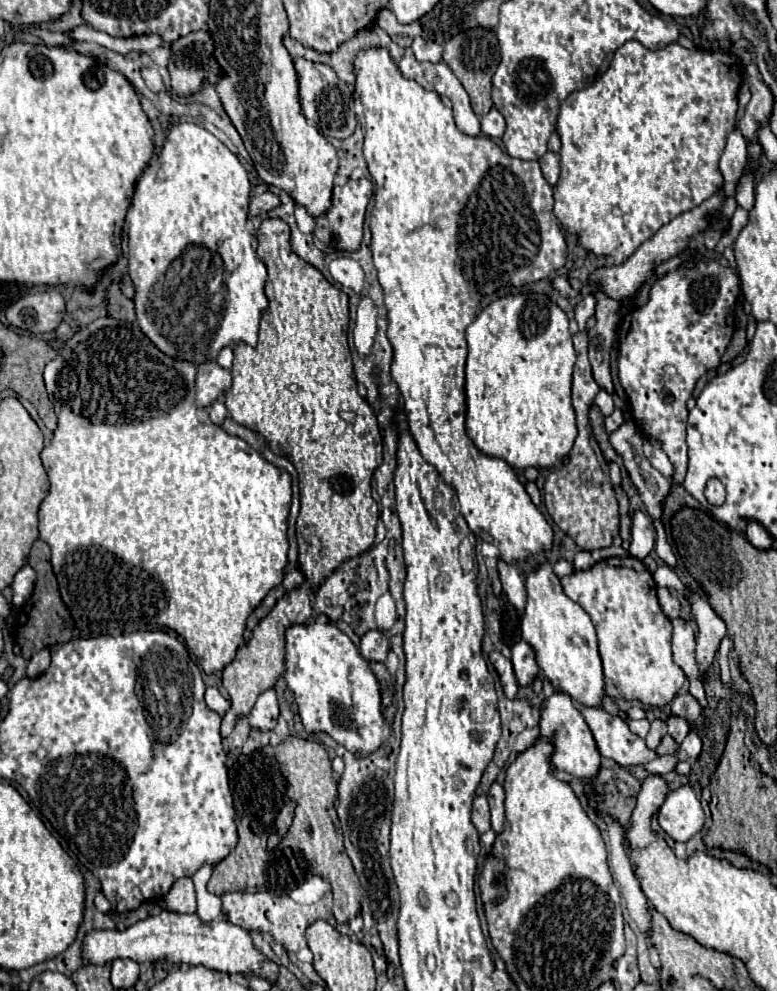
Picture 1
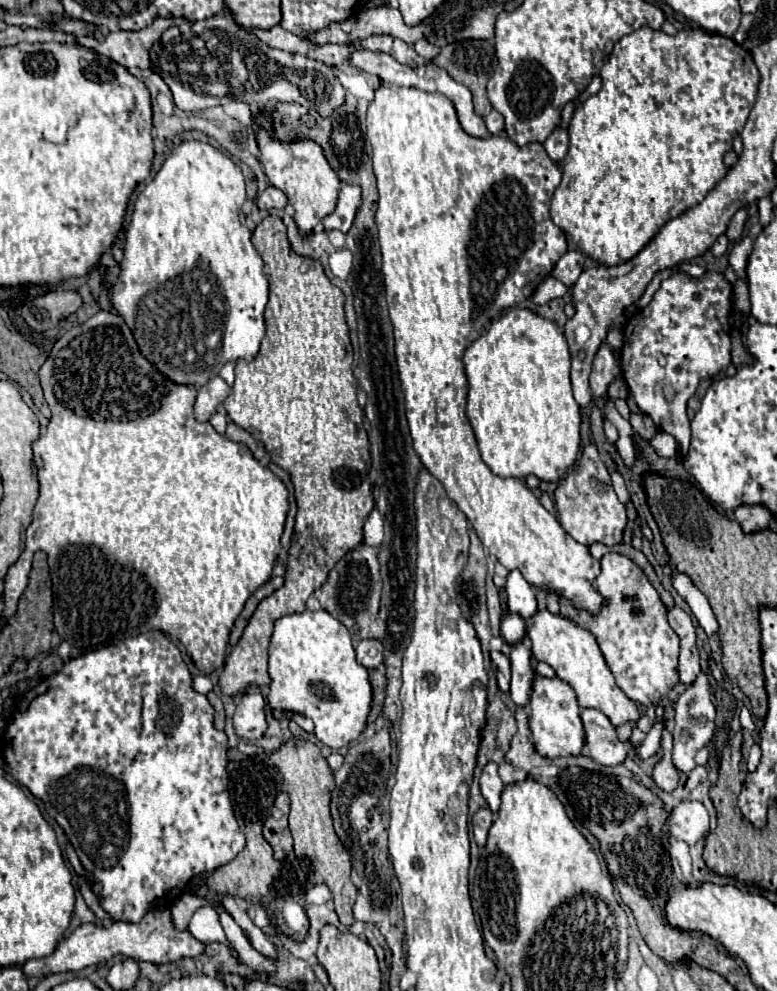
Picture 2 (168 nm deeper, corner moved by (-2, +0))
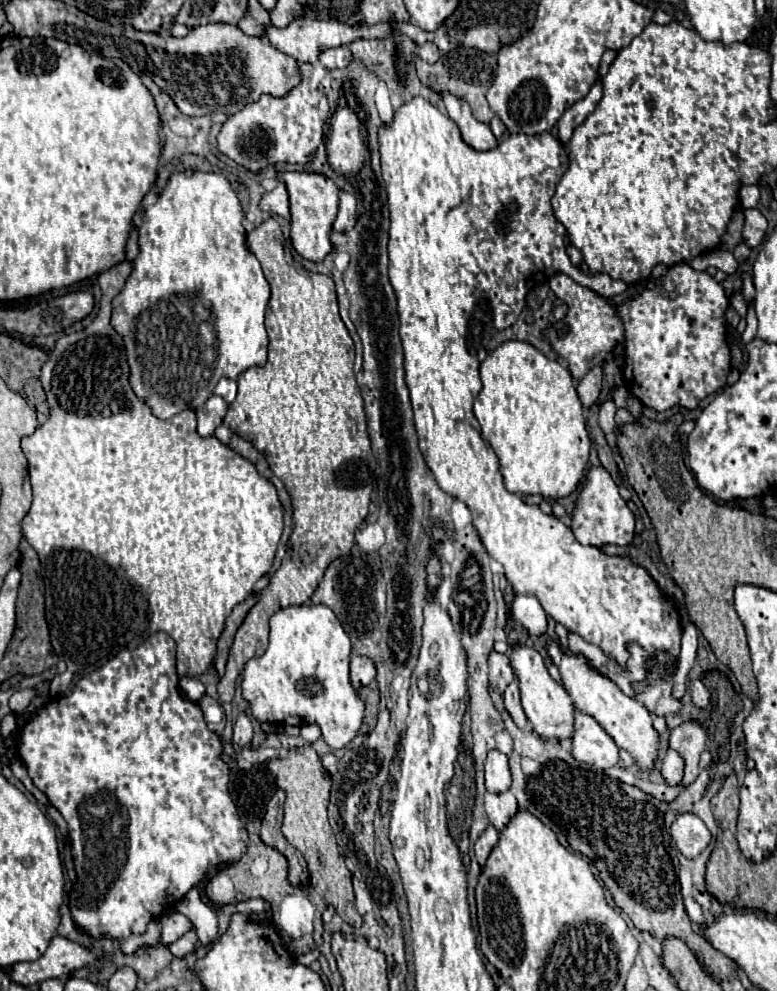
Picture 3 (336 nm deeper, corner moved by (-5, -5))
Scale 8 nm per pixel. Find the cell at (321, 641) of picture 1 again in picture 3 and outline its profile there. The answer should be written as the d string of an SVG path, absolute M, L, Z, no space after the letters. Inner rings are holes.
M290 605L278 609L270 617L270 643L260 657L252 657L242 671L242 697L250 703L250 717L264 723L296 725L316 723L322 729L322 737L332 749L346 747L358 733L364 717L364 701L348 677L350 639L336 619L334 611L326 605Z

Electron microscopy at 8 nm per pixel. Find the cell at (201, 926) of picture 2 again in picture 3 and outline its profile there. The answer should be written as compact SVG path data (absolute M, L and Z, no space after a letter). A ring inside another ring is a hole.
M190 889L178 903L176 909L186 915L194 923L194 931L202 945L212 943L218 937L218 921L212 907L208 907L202 899L198 889Z

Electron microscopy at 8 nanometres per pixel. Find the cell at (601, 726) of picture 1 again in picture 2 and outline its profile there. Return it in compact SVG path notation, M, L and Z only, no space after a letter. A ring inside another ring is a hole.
M669 704L665 708L664 721L653 724L653 728L647 732L645 740L641 744L635 744L631 740L627 742L621 742L617 738L617 732L615 732L615 726L611 724L611 720L601 712L601 710L595 710L595 708L583 708L581 710L581 720L583 720L583 726L585 726L585 744L587 744L587 750L589 750L589 756L597 762L597 764L603 764L603 766L617 766L617 764L623 764L625 758L629 756L639 756L641 760L647 760L651 756L655 756L659 752L659 740L661 740L661 732L663 728L670 724L674 720L675 709L673 704Z

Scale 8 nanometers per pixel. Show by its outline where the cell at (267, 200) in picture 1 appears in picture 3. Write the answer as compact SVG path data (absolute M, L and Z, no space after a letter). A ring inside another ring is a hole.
M278 183L274 191L266 193L260 201L260 209L270 215L280 215L284 219L290 219L290 207L288 207L288 191L284 183Z

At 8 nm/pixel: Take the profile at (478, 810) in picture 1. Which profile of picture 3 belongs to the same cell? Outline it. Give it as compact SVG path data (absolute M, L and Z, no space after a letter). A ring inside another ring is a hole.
M490 825L490 827L486 827L486 831L478 837L478 841L476 841L476 845L474 845L474 849L476 849L476 859L478 859L478 863L484 867L484 863L486 863L486 859L488 859L488 855L490 855L490 851L494 849L494 845L498 843L498 831Z

